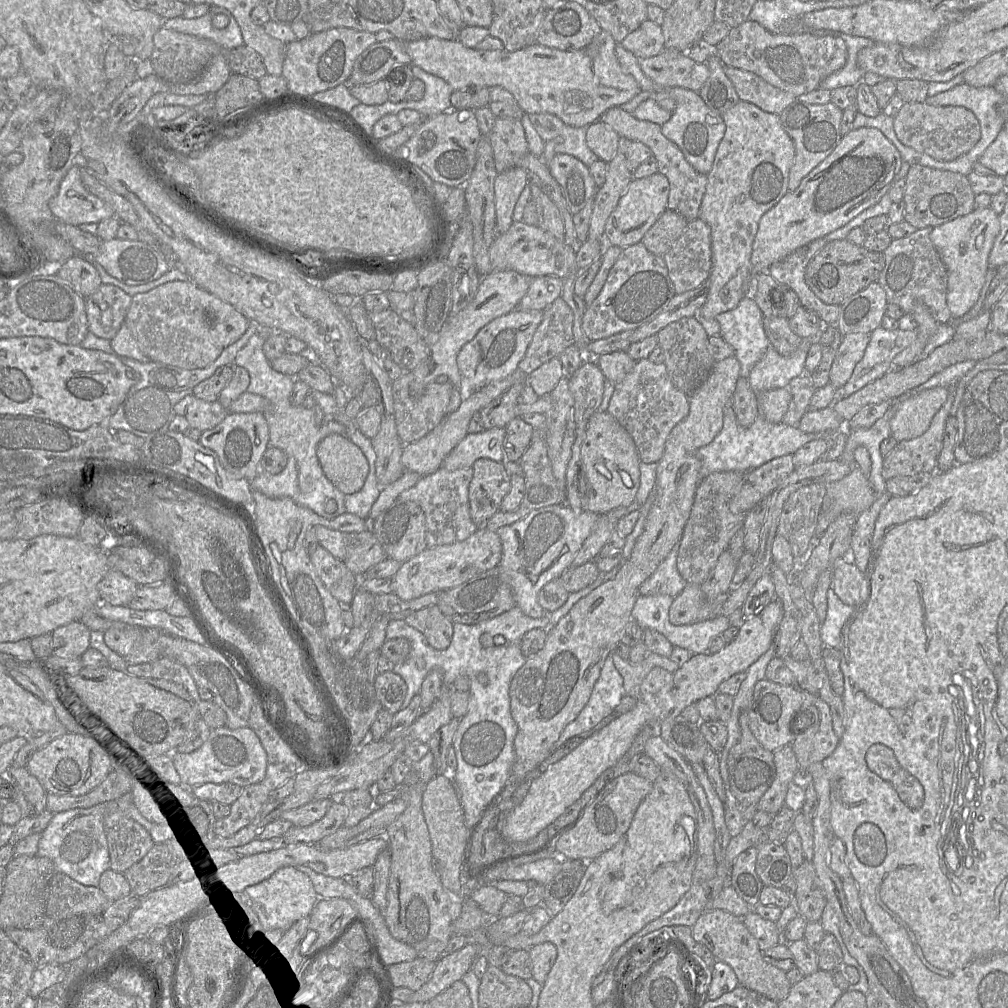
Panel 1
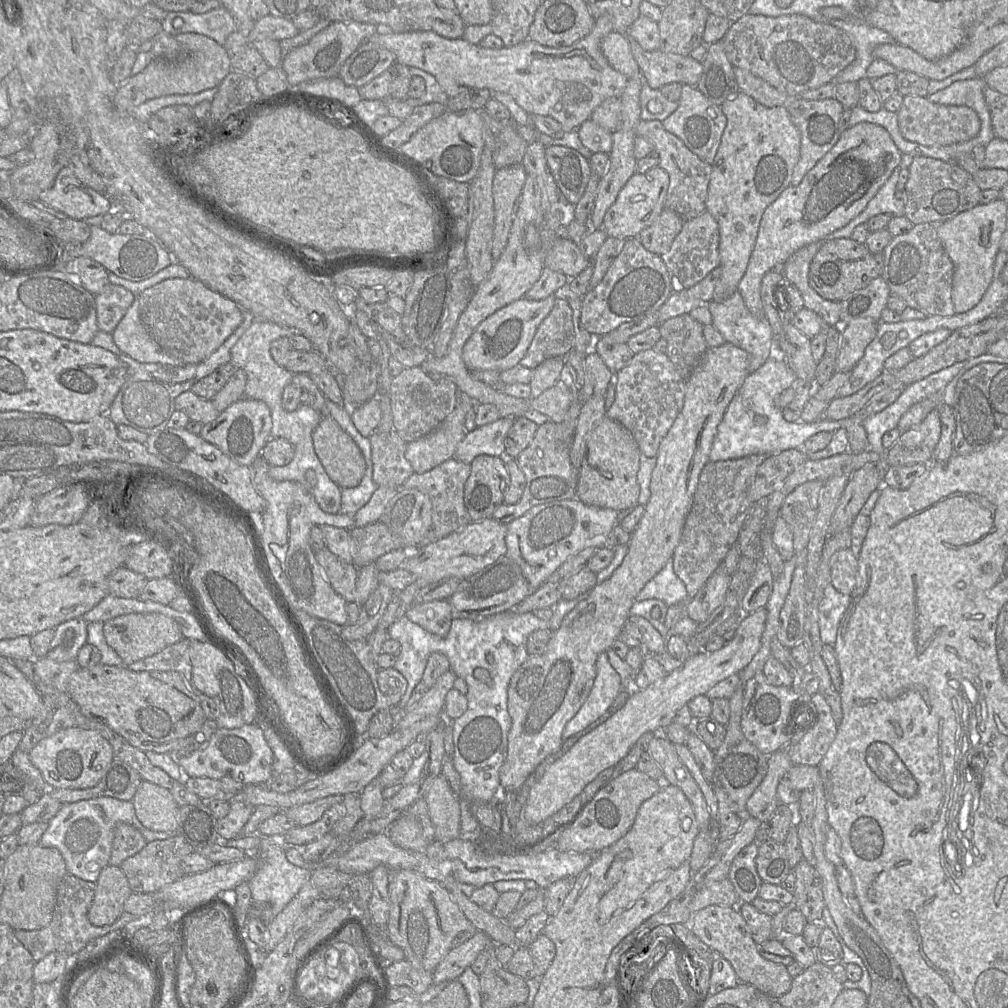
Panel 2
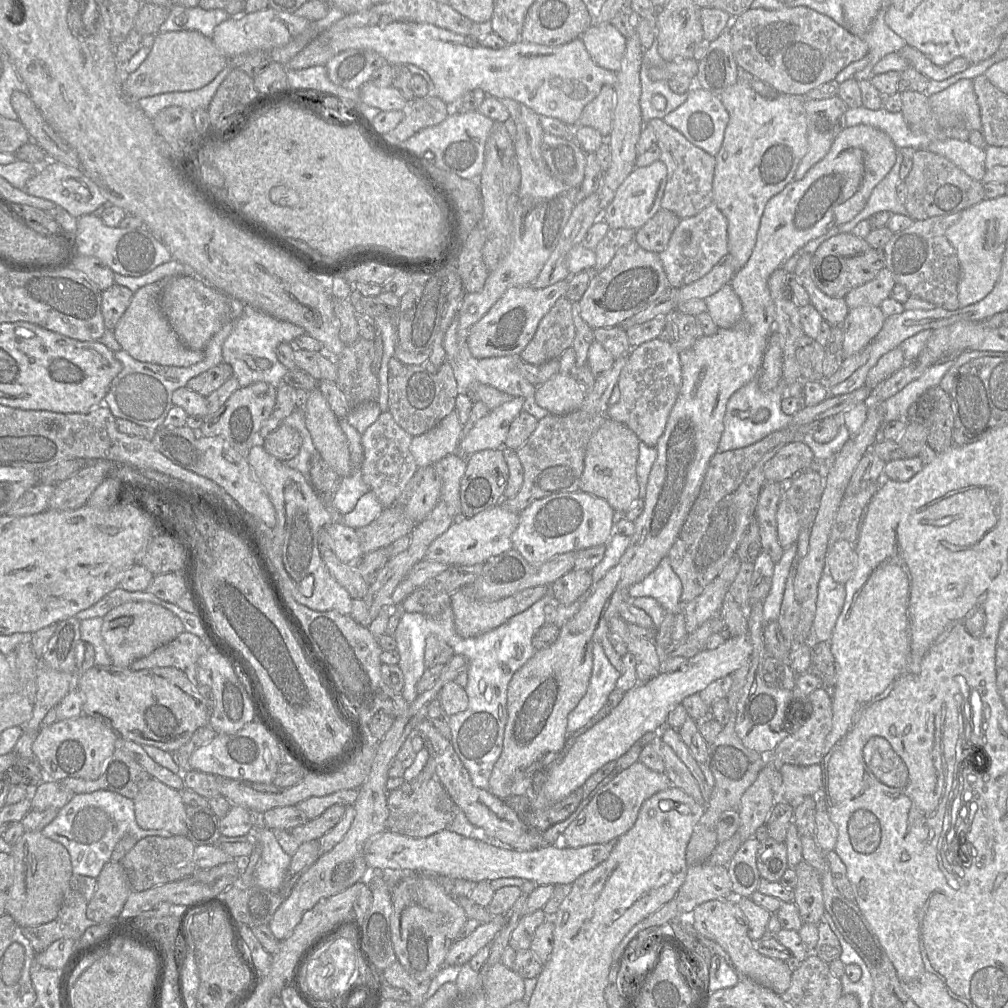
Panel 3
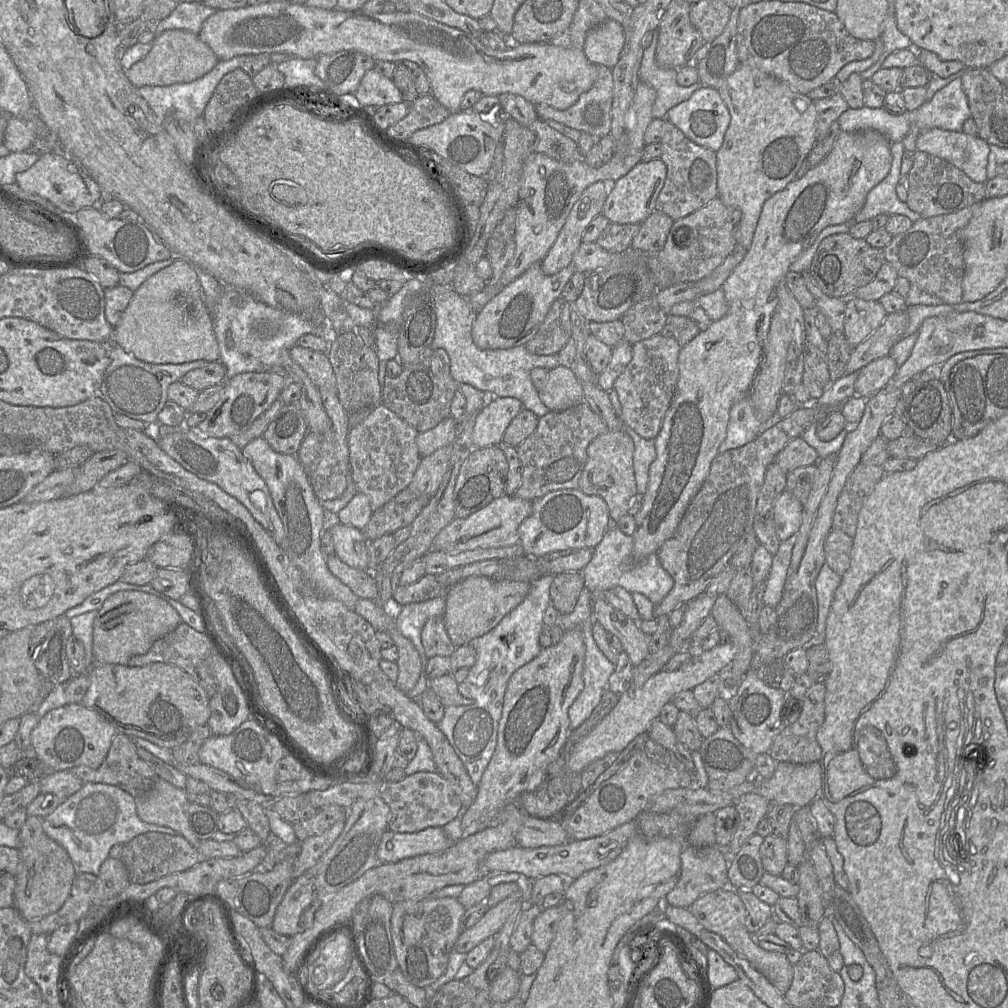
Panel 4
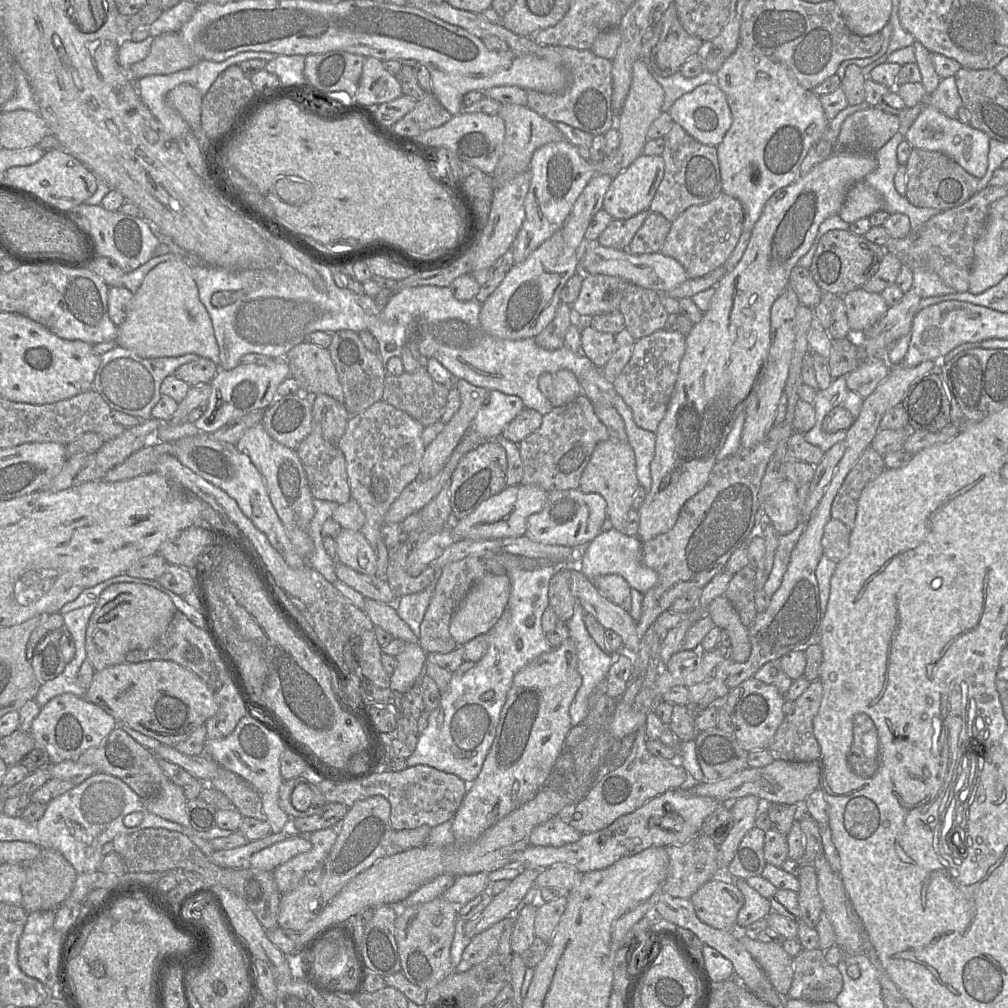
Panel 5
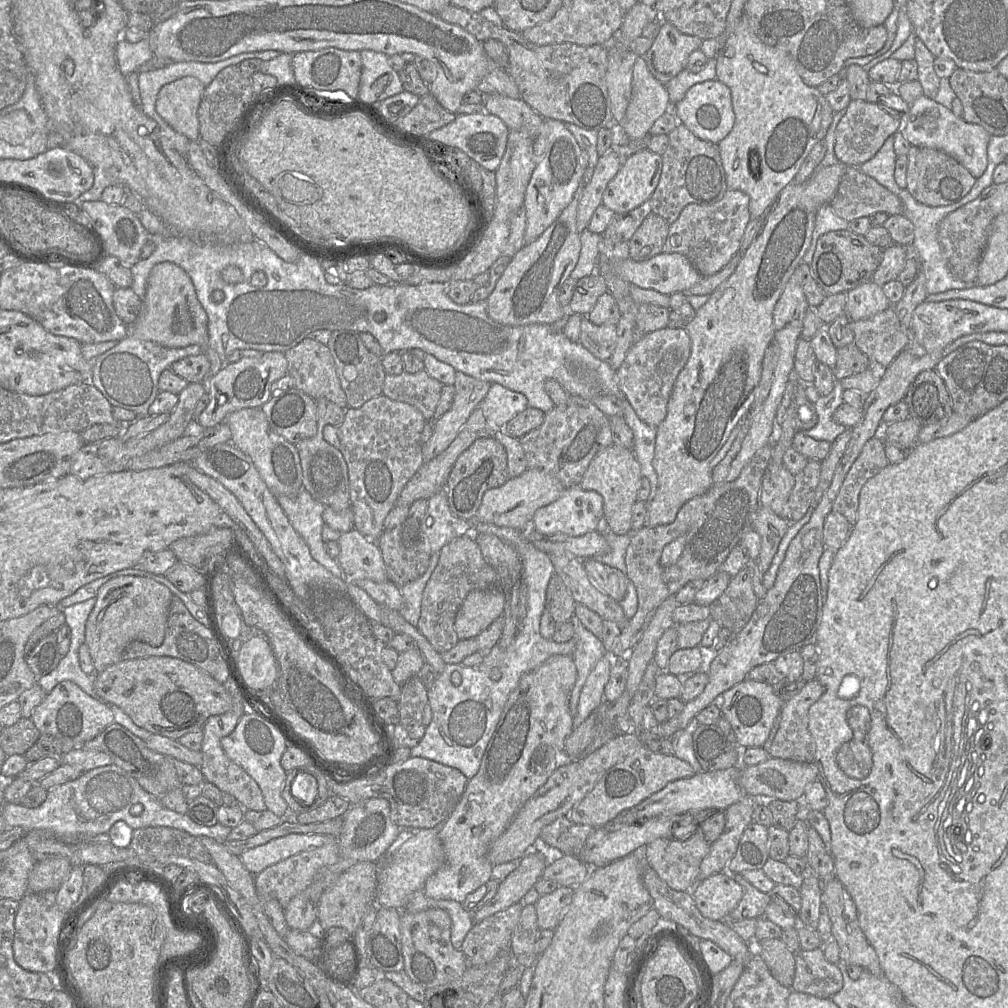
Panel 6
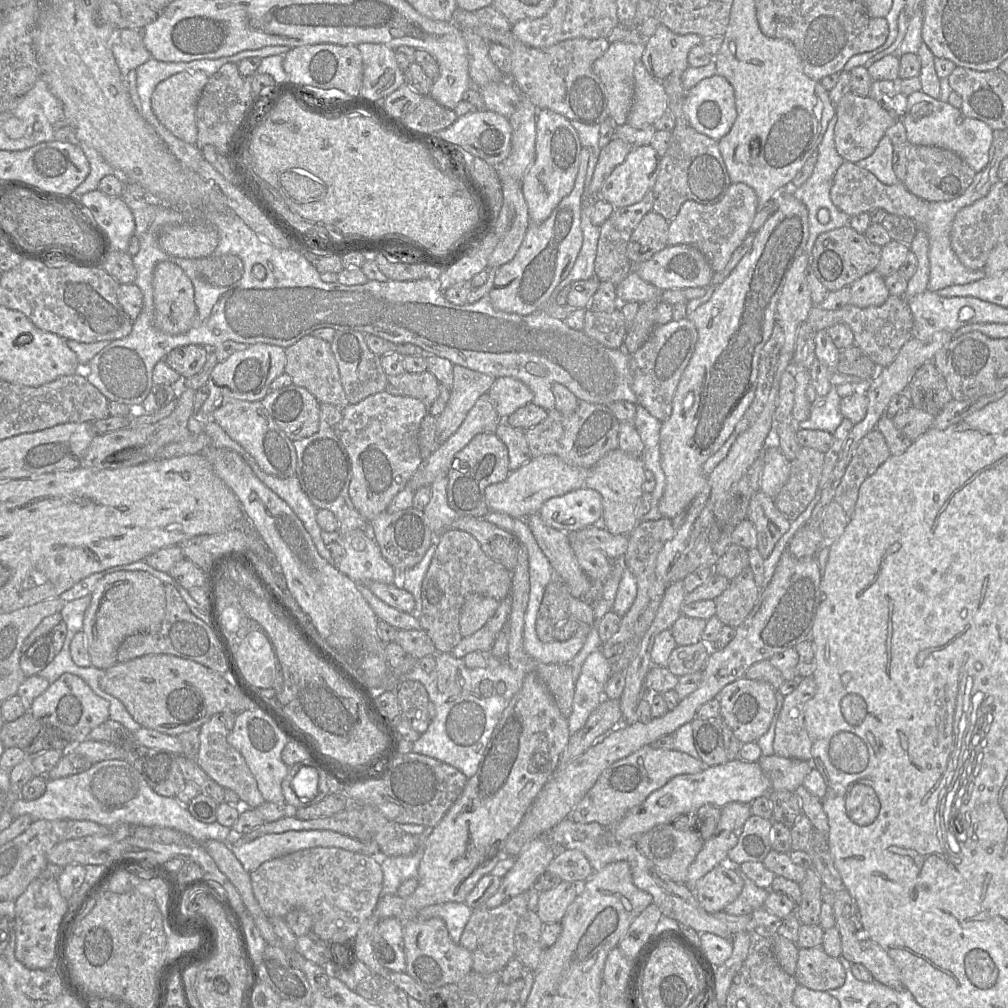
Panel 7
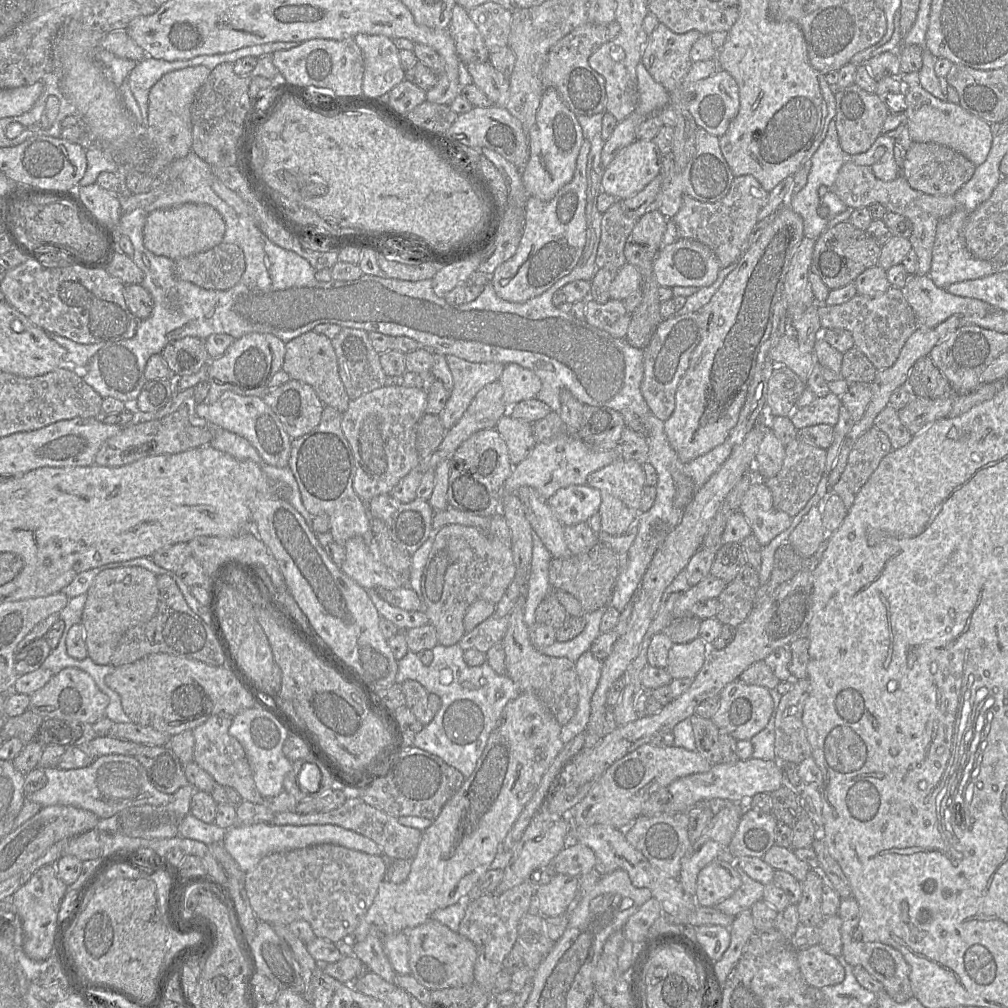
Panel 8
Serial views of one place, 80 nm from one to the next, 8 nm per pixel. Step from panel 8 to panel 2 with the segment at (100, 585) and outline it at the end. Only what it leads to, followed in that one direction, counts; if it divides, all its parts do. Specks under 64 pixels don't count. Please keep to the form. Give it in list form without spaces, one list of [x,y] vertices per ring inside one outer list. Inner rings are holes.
[[[130,613],[112,618],[103,623],[103,633],[107,644],[121,657],[125,666],[153,656],[183,638],[179,624],[160,613]]]

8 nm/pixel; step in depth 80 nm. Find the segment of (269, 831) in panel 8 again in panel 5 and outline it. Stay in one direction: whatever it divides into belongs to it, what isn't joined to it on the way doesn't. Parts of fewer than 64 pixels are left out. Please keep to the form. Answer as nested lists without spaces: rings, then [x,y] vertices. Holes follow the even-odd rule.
[[[294,836],[275,843],[253,854],[249,868],[272,872],[276,867],[288,862],[298,854],[308,852],[312,844],[307,837]]]

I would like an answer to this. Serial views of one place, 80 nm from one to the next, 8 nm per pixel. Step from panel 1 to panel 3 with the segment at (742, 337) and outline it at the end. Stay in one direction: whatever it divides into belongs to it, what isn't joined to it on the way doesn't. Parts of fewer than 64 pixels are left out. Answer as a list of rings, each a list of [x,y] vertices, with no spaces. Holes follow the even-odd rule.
[[[730,284],[724,285],[715,294],[704,299],[707,313],[720,329],[729,329],[740,323],[742,305]]]

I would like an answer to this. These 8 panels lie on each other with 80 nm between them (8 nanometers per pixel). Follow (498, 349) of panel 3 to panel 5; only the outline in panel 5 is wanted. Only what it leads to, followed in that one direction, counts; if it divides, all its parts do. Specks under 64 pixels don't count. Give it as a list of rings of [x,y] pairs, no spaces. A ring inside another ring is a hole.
[[[556,231],[523,262],[514,264],[497,289],[482,304],[479,320],[484,331],[500,339],[534,338],[554,319],[561,302],[560,292],[567,281],[577,273],[577,265],[577,253],[564,248],[562,231]]]

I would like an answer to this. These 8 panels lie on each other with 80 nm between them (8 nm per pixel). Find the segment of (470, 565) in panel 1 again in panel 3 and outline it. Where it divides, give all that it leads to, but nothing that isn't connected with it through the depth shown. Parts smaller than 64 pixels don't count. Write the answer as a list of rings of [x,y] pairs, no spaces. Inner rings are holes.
[[[495,505],[471,518],[455,519],[446,532],[428,547],[423,560],[439,562],[448,566],[484,564],[487,560],[513,548],[512,534],[519,523],[519,513]]]

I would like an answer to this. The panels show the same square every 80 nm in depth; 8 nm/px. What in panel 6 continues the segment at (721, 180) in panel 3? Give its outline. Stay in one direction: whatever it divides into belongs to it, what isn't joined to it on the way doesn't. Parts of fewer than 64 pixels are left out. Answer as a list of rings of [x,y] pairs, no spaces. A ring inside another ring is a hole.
[[[744,12],[714,59],[716,79],[729,87],[735,114],[732,130],[717,144],[726,185],[729,190],[742,191],[749,197],[751,219],[762,219],[779,192],[794,182],[794,176],[813,146],[825,137],[835,112],[825,95],[804,83],[786,51],[763,43],[753,33]]]

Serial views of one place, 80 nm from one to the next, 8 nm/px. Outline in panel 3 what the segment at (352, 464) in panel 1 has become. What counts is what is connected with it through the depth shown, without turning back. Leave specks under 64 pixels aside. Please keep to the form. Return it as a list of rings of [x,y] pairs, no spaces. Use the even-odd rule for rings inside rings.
[[[319,388],[309,391],[304,405],[305,424],[321,458],[340,476],[351,473],[349,444]]]

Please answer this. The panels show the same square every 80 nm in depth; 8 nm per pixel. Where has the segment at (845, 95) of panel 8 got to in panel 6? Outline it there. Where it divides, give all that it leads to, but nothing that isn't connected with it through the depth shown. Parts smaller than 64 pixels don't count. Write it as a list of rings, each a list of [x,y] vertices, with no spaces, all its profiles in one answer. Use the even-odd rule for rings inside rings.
[[[851,100],[835,131],[834,153],[839,162],[857,166],[872,158],[885,140],[903,127],[904,118],[896,118],[867,100]]]

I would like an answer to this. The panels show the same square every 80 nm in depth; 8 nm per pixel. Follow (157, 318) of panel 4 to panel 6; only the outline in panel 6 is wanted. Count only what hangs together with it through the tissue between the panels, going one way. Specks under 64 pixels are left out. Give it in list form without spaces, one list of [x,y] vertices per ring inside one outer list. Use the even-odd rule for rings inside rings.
[[[161,262],[151,269],[144,299],[137,318],[128,326],[128,336],[151,341],[168,348],[183,348],[198,345],[210,361],[210,369],[202,383],[205,386],[210,379],[222,369],[222,361],[217,352],[208,347],[208,318],[197,299],[191,278],[178,265],[172,262]]]

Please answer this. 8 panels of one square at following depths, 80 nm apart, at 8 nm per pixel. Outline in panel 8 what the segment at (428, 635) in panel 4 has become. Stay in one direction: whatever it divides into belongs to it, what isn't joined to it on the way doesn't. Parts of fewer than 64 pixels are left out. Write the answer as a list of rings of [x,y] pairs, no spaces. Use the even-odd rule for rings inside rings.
[[[501,512],[490,518],[490,534],[484,535],[478,529],[460,524],[442,527],[435,536],[421,577],[422,609],[437,634],[438,644],[451,646],[464,636],[463,620],[468,607],[477,600],[497,604],[516,575],[511,549],[511,533]]]

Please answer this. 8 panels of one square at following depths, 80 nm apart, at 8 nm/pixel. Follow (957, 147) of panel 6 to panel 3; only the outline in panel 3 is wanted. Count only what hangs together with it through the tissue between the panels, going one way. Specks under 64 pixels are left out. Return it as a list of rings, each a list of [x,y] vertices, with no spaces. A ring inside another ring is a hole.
[[[948,138],[933,141],[928,151],[945,157],[973,180],[982,181],[985,175],[985,149],[972,145],[968,140]]]

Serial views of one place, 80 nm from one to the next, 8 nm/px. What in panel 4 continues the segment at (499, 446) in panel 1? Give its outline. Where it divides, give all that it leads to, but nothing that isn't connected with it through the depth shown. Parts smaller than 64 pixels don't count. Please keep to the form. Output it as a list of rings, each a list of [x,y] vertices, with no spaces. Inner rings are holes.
[[[493,397],[479,411],[473,429],[475,448],[499,445],[511,421],[523,409],[521,401],[513,397]]]

